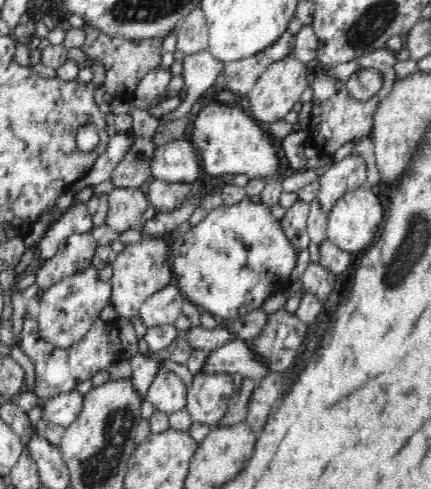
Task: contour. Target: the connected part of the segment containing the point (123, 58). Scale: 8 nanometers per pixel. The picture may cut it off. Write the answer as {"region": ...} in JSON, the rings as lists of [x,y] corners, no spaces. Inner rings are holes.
{"region":[[[88,25],[83,26],[86,33],[86,41],[82,46],[82,50],[87,54],[88,59],[96,60],[100,64],[104,64],[106,68],[106,79],[103,85],[106,92],[116,98],[126,96],[125,100],[132,101],[133,93],[138,84],[148,75],[148,72],[161,67],[161,56],[164,53],[162,48],[163,39],[148,38],[146,40],[138,40],[133,42],[126,38],[113,38],[104,32]]]}

